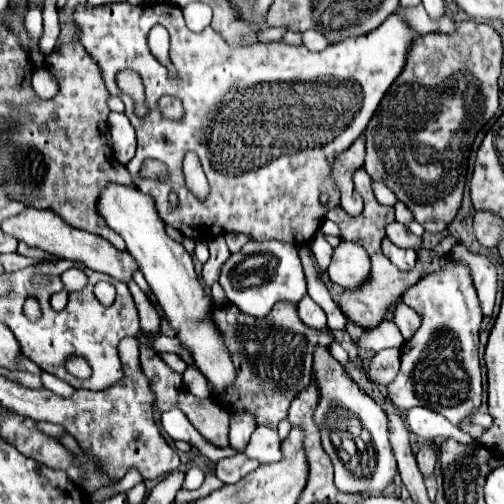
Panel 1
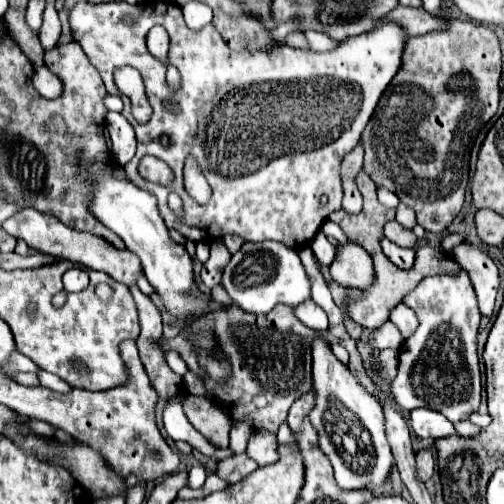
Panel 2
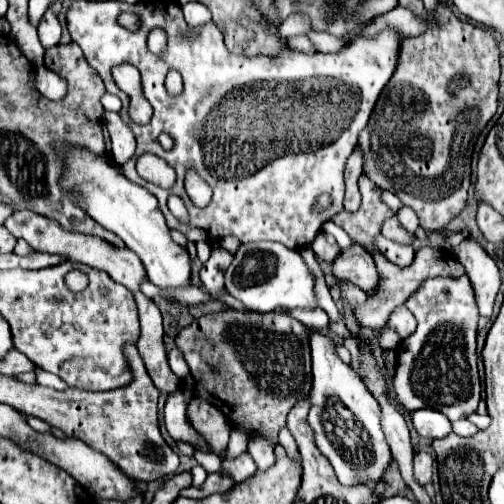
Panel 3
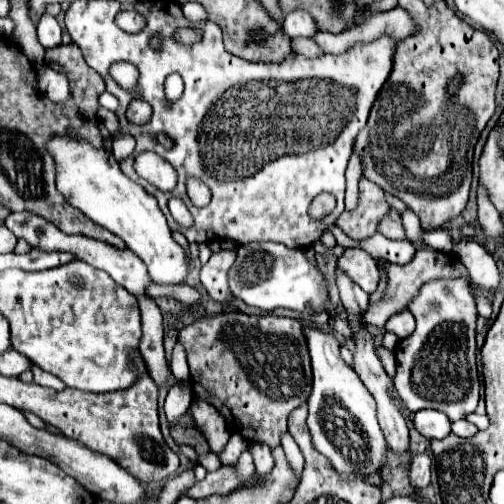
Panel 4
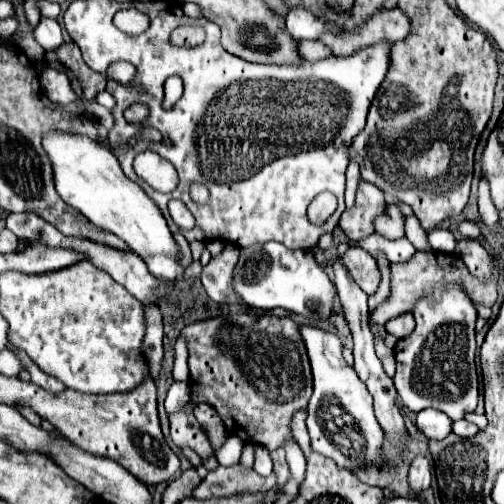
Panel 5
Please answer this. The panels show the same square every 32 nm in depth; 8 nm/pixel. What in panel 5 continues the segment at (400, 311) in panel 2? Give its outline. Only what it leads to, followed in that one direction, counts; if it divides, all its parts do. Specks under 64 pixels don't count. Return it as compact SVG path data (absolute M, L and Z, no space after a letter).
M412 314L396 316L396 318L388 320L388 324L384 328L388 334L394 334L396 338L406 338L414 332L414 316Z

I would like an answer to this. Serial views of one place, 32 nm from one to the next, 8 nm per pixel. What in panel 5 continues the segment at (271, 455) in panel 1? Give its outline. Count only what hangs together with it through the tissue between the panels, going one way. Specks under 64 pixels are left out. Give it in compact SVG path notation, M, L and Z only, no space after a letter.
M254 446L254 470L260 476L270 476L272 474L272 458L270 458L270 450L268 448L260 448Z

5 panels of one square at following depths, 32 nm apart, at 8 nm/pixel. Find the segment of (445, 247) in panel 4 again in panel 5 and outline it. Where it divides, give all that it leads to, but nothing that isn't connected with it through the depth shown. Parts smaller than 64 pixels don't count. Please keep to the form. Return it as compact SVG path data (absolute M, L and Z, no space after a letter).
M436 228L436 230L428 232L428 242L438 252L452 252L454 246L456 246L454 234L450 230L442 230L442 228Z

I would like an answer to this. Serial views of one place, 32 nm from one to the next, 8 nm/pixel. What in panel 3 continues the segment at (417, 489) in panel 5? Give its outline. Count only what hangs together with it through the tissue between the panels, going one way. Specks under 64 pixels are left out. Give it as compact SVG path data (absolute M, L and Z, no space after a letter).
M418 452L414 458L414 476L420 484L426 484L432 476L432 466L434 466L434 458L428 452Z

